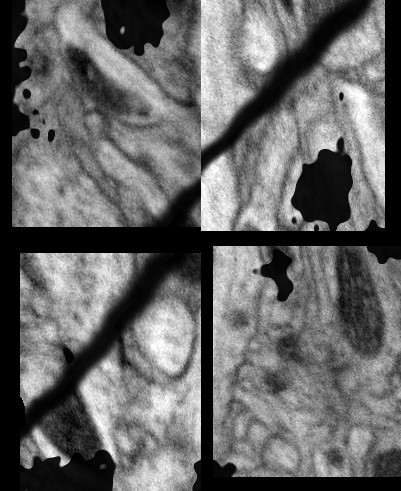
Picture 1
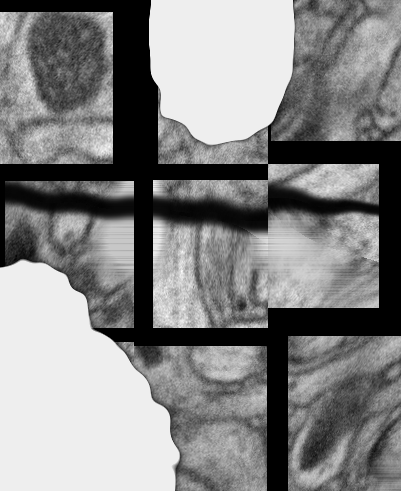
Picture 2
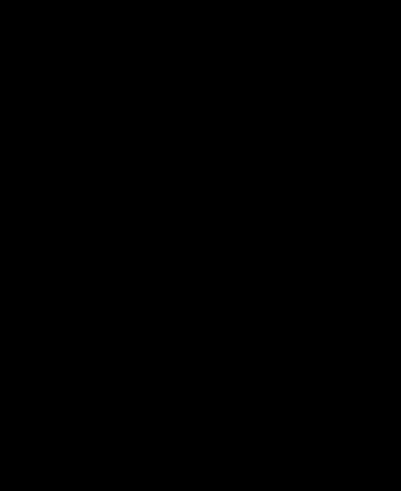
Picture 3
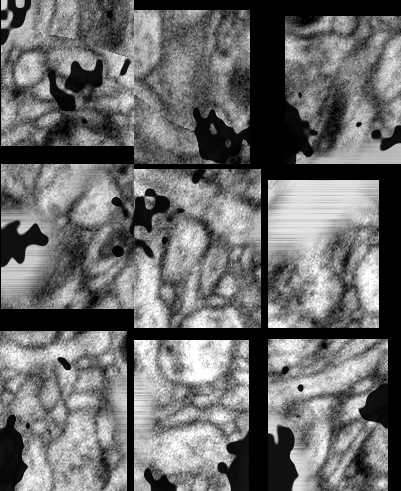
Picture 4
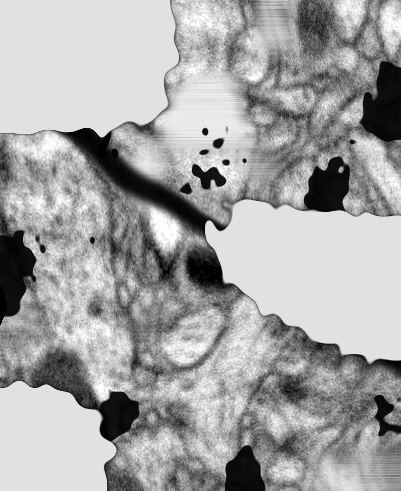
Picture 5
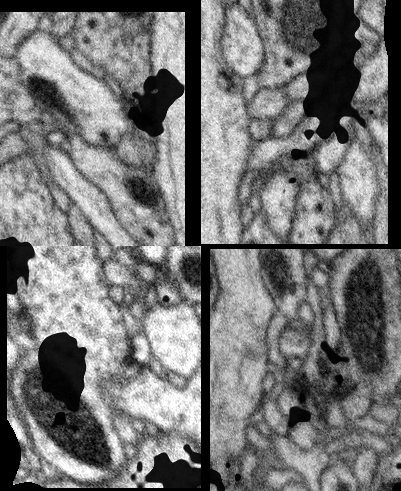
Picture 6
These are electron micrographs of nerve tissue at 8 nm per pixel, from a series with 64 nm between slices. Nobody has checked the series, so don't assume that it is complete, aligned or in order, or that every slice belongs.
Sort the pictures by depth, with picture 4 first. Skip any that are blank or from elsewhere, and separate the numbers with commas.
4, 2, 6, 1, 5

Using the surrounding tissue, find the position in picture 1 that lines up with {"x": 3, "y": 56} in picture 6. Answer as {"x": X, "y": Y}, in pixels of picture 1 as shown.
{"x": 40, "y": 20}

